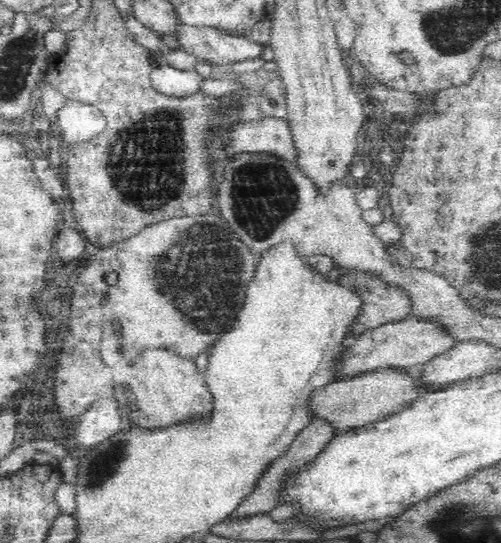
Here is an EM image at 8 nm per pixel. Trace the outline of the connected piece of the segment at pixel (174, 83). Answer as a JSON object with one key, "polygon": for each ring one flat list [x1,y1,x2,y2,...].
{"polygon":[[167,62,155,64,150,74,152,88,164,96,183,99,200,92,201,83,204,81,196,70,182,71,169,66]]}

